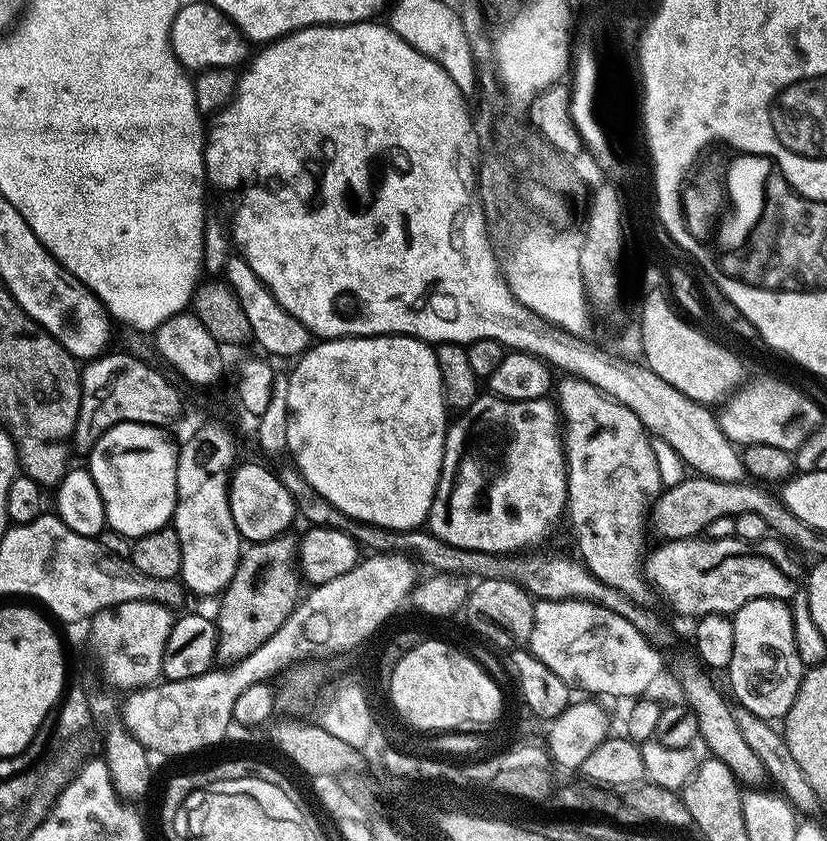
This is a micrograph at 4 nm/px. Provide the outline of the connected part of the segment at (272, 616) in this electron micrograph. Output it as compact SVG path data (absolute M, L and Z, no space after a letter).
M285 534L277 536L275 540L261 540L247 545L240 553L240 561L234 570L234 578L224 589L219 597L220 609L214 615L216 625L216 656L215 663L220 666L237 664L246 658L246 654L254 654L266 638L270 638L286 622L290 613L295 612L298 597L301 595L300 588L296 585L298 572L294 567L294 553L298 544L295 539L291 540L291 535Z

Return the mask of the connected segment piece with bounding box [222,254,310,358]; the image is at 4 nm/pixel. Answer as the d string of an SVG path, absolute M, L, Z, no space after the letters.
M232 254L227 257L222 271L223 279L227 285L232 288L233 294L237 296L238 302L242 304L242 309L246 312L247 321L250 322L250 329L253 331L252 339L256 344L260 343L267 355L272 356L292 356L299 357L308 351L310 347L310 333L298 318L294 318L270 294L270 290L250 270L250 266L238 254Z

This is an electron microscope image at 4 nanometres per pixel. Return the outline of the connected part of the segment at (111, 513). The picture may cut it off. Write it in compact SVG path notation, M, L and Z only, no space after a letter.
M116 424L93 446L87 457L88 473L102 494L102 502L108 519L107 527L113 532L129 538L145 536L159 528L169 527L176 512L176 471L178 470L178 448L167 436L163 427L155 424Z

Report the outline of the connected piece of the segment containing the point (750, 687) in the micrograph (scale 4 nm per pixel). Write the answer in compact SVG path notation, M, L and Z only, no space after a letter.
M758 598L754 602L746 602L746 606L739 608L735 614L731 617L732 625L734 626L734 658L730 658L726 669L726 675L728 675L728 684L732 687L731 695L736 695L735 703L739 707L745 708L750 711L751 714L756 715L762 720L769 722L783 721L784 715L790 710L790 706L794 702L794 698L798 694L798 686L802 682L804 673L806 671L802 658L798 658L798 646L794 646L794 622L792 621L791 607L783 600L771 600L770 598Z

